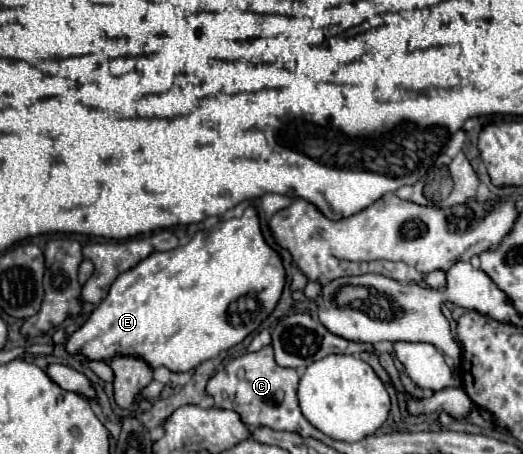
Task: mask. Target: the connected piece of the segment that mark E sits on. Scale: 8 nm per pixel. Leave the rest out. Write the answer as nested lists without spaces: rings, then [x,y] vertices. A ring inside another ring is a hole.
[[[251,205],[245,209],[245,213],[241,217],[233,217],[229,219],[229,223],[221,223],[219,227],[215,229],[209,229],[209,235],[207,231],[197,231],[195,237],[183,245],[183,247],[177,247],[177,249],[171,249],[167,253],[151,253],[147,259],[143,259],[139,265],[135,265],[131,271],[125,271],[123,275],[119,275],[119,279],[115,279],[115,283],[111,285],[111,291],[107,295],[107,299],[91,313],[89,321],[79,329],[75,331],[69,339],[67,339],[67,345],[65,349],[69,353],[83,353],[87,355],[89,359],[107,359],[111,355],[119,355],[119,351],[127,351],[127,355],[143,355],[143,359],[147,359],[147,363],[151,363],[151,367],[161,367],[165,365],[167,369],[171,371],[189,371],[193,367],[197,367],[199,363],[207,361],[207,359],[213,359],[217,357],[221,351],[227,351],[231,347],[235,347],[237,343],[241,343],[249,333],[253,333],[269,315],[271,311],[275,309],[277,301],[281,299],[281,293],[283,293],[283,287],[285,287],[285,267],[283,267],[283,259],[281,255],[271,249],[261,233],[261,227],[259,227],[259,213],[257,209]],[[237,299],[239,303],[239,311],[237,313],[229,313],[229,305]]]

